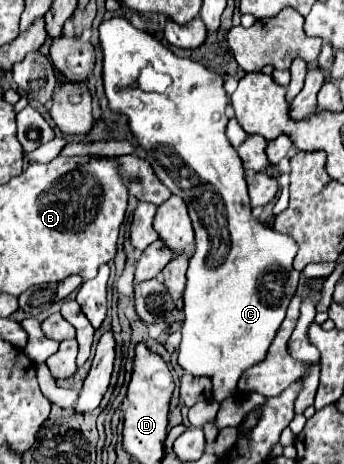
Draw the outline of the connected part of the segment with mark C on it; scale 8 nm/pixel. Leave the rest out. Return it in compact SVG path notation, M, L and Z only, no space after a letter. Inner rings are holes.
M111 17L99 25L99 45L103 51L103 89L109 109L127 117L129 131L137 145L145 149L147 161L151 163L157 179L187 203L197 249L189 259L187 269L187 287L183 293L185 321L177 361L191 375L211 377L213 399L219 403L235 393L237 379L247 367L265 359L275 331L285 317L285 309L299 285L299 271L293 271L291 267L297 245L291 237L275 233L271 227L265 227L251 217L243 165L225 137L225 125L229 119L225 115L227 93L223 89L223 79L207 71L197 61L175 57L151 33L135 29L123 17ZM141 67L145 68L137 81L131 73L139 73ZM121 79L131 79L131 83L121 85Z

